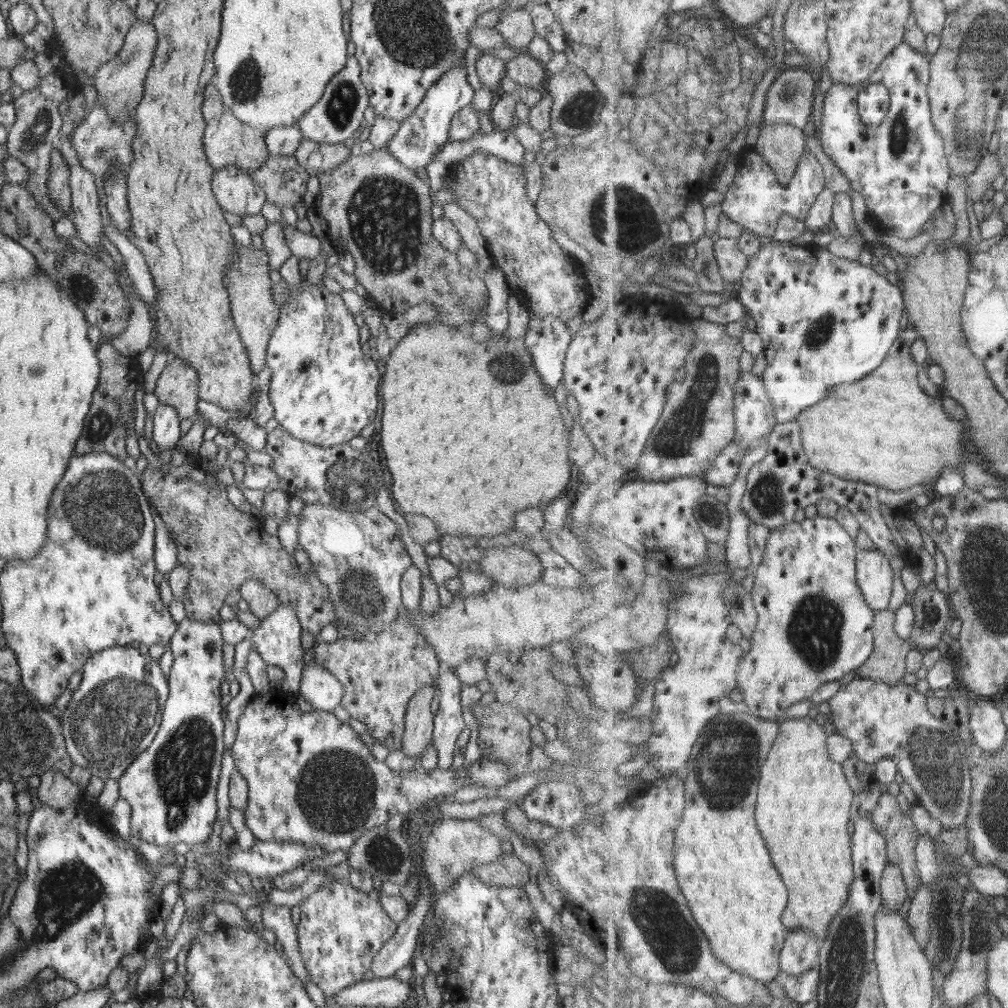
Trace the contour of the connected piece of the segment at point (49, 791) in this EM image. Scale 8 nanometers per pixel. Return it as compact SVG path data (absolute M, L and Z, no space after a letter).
M58 770L44 771L40 777L41 783L36 794L42 807L68 810L76 804L74 800L81 789L68 777Z

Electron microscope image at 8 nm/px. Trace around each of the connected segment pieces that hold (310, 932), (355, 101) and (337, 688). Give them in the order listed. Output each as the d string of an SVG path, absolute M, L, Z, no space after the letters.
M348 879L324 884L301 901L300 924L295 928L298 952L310 974L310 980L321 988L326 1003L338 991L363 980L374 956L397 932L395 920L383 910L381 890L357 890Z
M355 56L348 57L344 69L336 73L328 81L324 95L297 122L304 139L321 143L344 143L346 138L353 136L364 120L364 110L368 108L368 89L364 86L360 76L360 63Z
M306 666L297 695L316 710L332 712L341 704L343 692L342 684L332 673L320 666Z

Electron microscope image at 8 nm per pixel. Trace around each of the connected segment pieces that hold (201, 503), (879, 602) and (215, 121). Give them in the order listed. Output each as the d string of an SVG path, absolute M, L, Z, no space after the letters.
M148 464L147 468L144 470L140 478L142 482L142 490L144 491L144 494L147 494L150 498L148 502L153 503L154 508L160 514L161 521L173 533L174 543L176 543L176 546L178 548L178 562L184 563L184 565L186 565L186 567L190 569L190 582L188 582L188 586L186 586L186 592L184 593L184 596L181 600L184 604L188 618L205 623L218 623L220 621L220 608L222 608L222 604L224 604L224 598L228 596L230 588L234 588L234 584L238 584L238 586L241 587L248 579L258 578L258 580L262 580L262 582L264 582L264 586L270 588L270 590L272 590L274 594L278 594L278 598L280 598L279 606L288 604L290 608L294 608L294 612L296 612L296 618L298 618L298 622L300 622L300 626L302 626L302 631L300 631L300 634L302 634L302 637L300 637L300 644L302 644L304 651L308 651L310 648L312 648L312 646L316 645L316 642L319 641L318 634L320 633L320 630L322 630L322 628L326 626L326 624L336 624L336 628L338 628L339 638L347 638L350 640L364 640L365 638L369 638L368 634L365 637L357 638L356 631L354 631L354 629L352 629L350 625L338 625L338 623L336 623L336 611L334 611L334 605L332 605L332 601L330 601L328 586L324 585L324 583L320 581L320 577L318 577L318 573L316 573L316 570L314 570L314 568L312 569L312 571L306 574L302 574L294 558L292 559L292 556L290 556L290 554L284 549L284 546L282 546L282 544L280 543L280 538L276 536L276 534L270 534L270 532L266 532L262 517L253 517L250 516L250 514L246 514L238 510L238 508L236 508L236 506L234 506L228 499L227 492L224 486L209 487L207 484L196 482L188 477L186 471L187 468L169 466L169 469L167 469L166 472L163 472L161 470L158 471L151 469L150 465Z
M880 548L859 552L859 583L877 611L890 609L896 570Z
M214 83L206 85L203 98L202 114L206 121L203 148L212 168L217 171L227 166L239 166L249 173L258 169L270 155L265 145L266 133L239 121L222 102Z

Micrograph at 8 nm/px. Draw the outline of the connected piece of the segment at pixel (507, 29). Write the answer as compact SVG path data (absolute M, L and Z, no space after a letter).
M529 9L509 12L496 27L508 46L515 48L518 52L526 52L529 42L536 35Z

